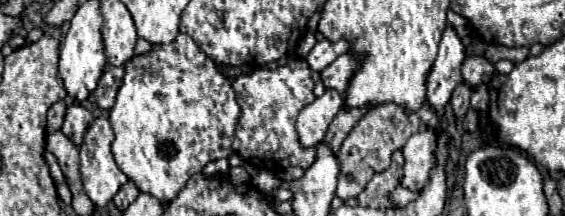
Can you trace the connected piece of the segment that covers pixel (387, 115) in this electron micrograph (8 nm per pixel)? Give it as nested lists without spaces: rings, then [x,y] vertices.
[[[428,100],[416,112],[406,112],[398,104],[380,104],[380,106],[370,108],[358,120],[358,124],[352,128],[352,132],[346,136],[346,140],[344,140],[344,144],[338,152],[338,156],[340,156],[340,176],[338,176],[336,196],[340,196],[342,200],[356,198],[366,188],[368,180],[376,172],[382,172],[390,166],[392,152],[402,148],[412,134],[422,132],[422,130],[432,128],[432,126],[446,124],[446,120],[442,116],[434,116],[434,114],[436,112],[432,112],[432,106],[428,104]]]

